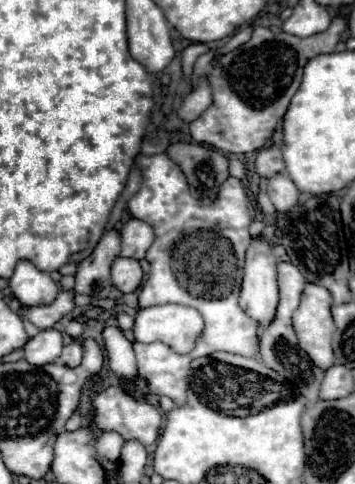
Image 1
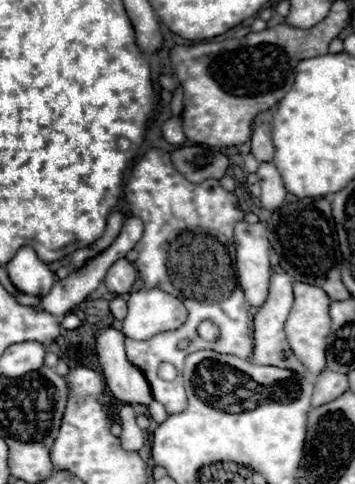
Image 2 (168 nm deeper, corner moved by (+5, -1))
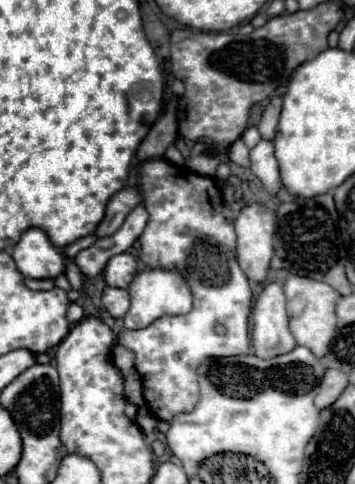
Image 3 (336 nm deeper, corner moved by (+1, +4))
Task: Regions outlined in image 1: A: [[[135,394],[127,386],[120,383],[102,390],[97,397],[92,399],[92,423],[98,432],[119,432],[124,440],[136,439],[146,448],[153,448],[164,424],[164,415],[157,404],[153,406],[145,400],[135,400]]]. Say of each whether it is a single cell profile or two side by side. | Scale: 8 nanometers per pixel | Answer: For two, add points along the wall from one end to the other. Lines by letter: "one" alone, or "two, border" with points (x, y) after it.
A: one

